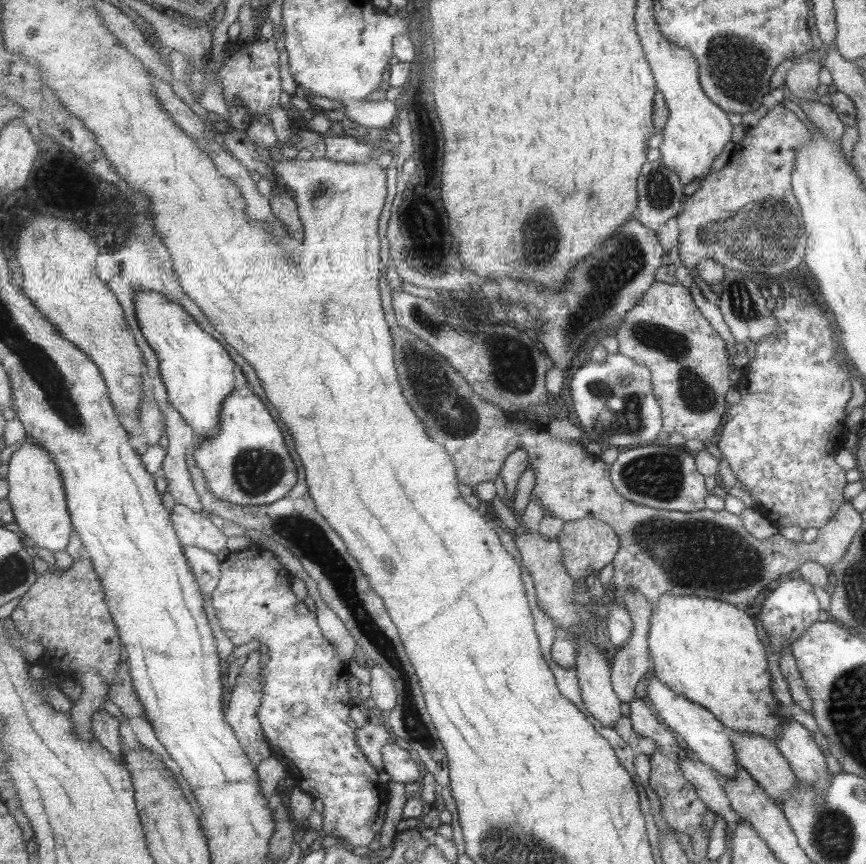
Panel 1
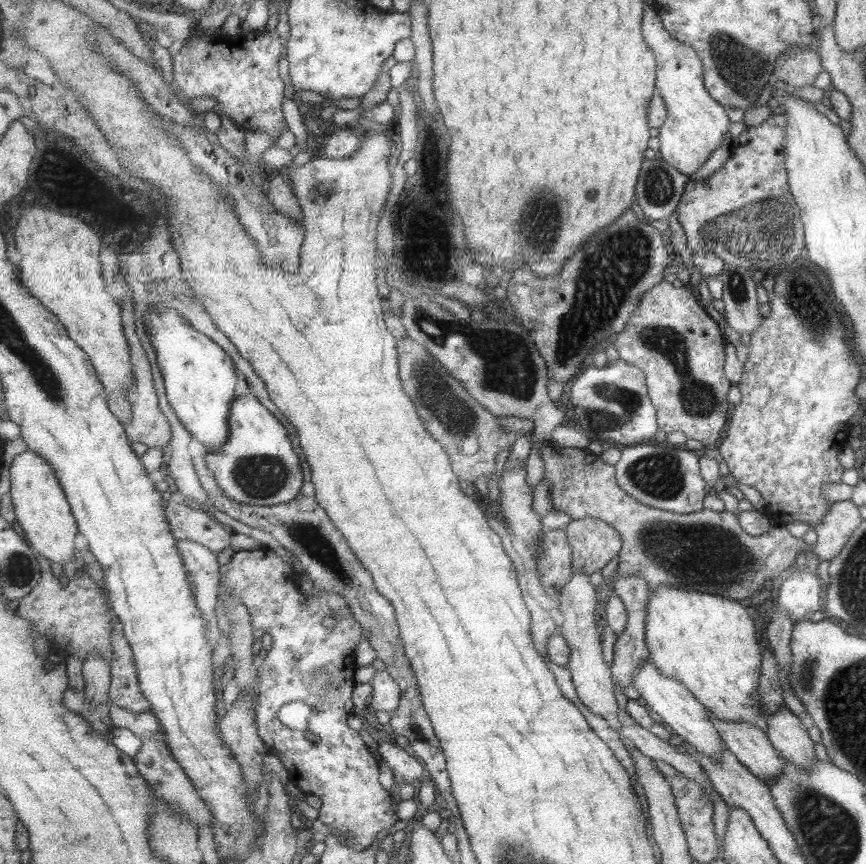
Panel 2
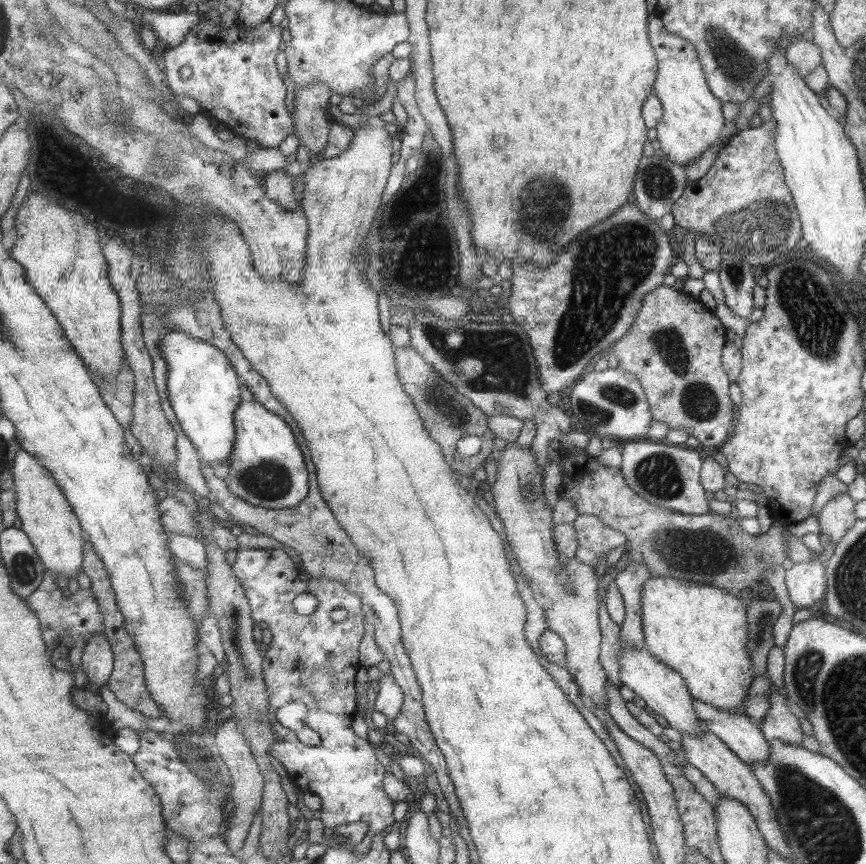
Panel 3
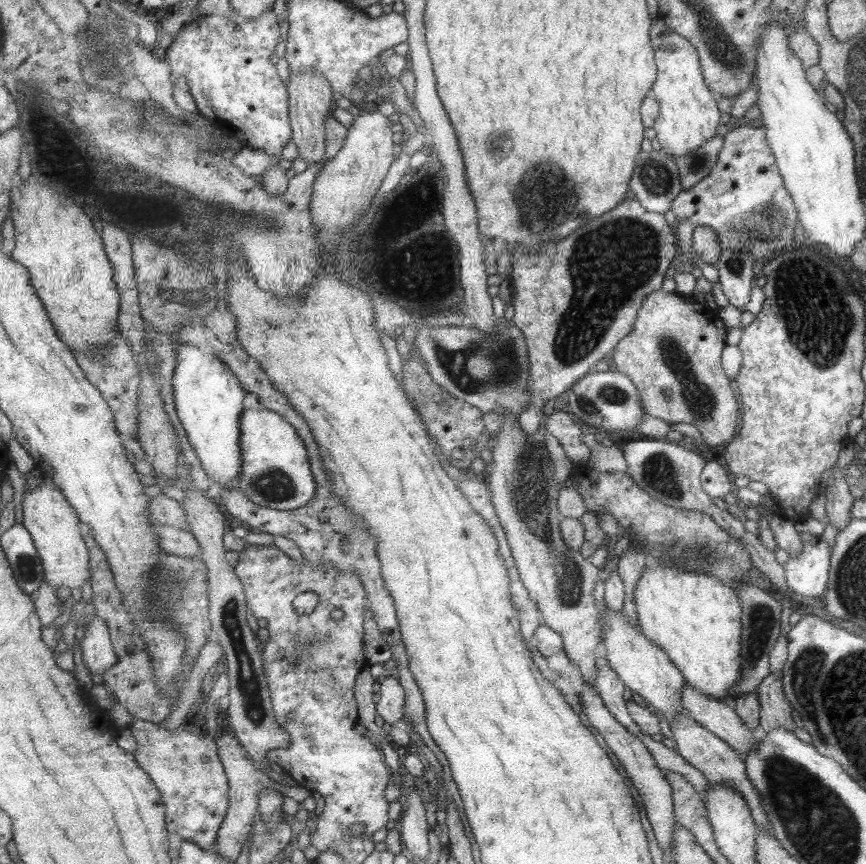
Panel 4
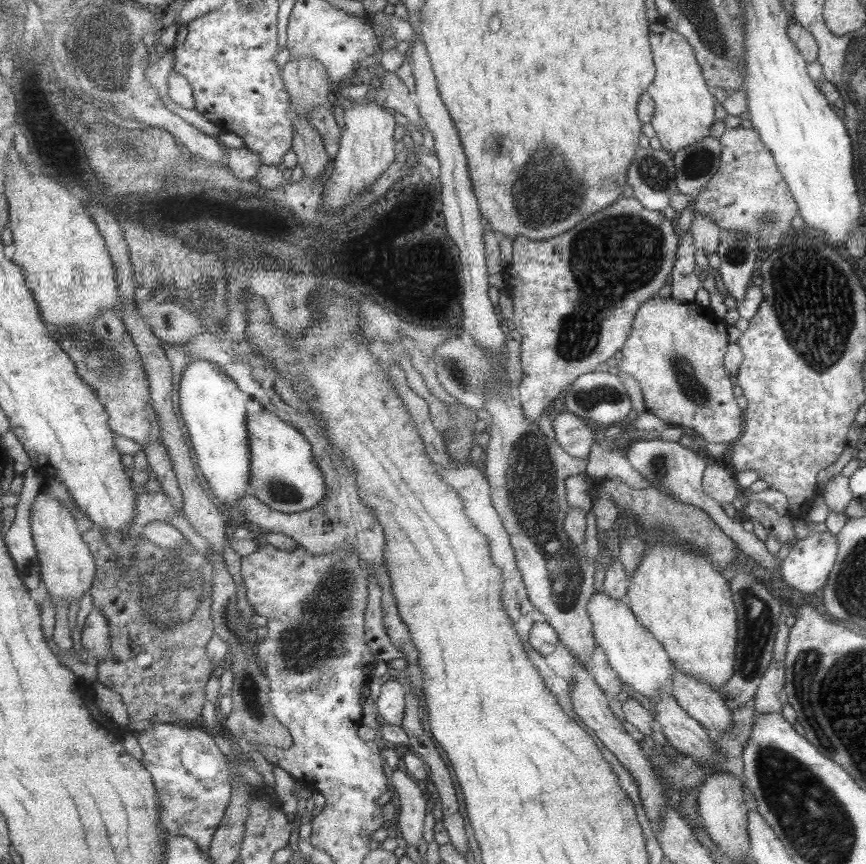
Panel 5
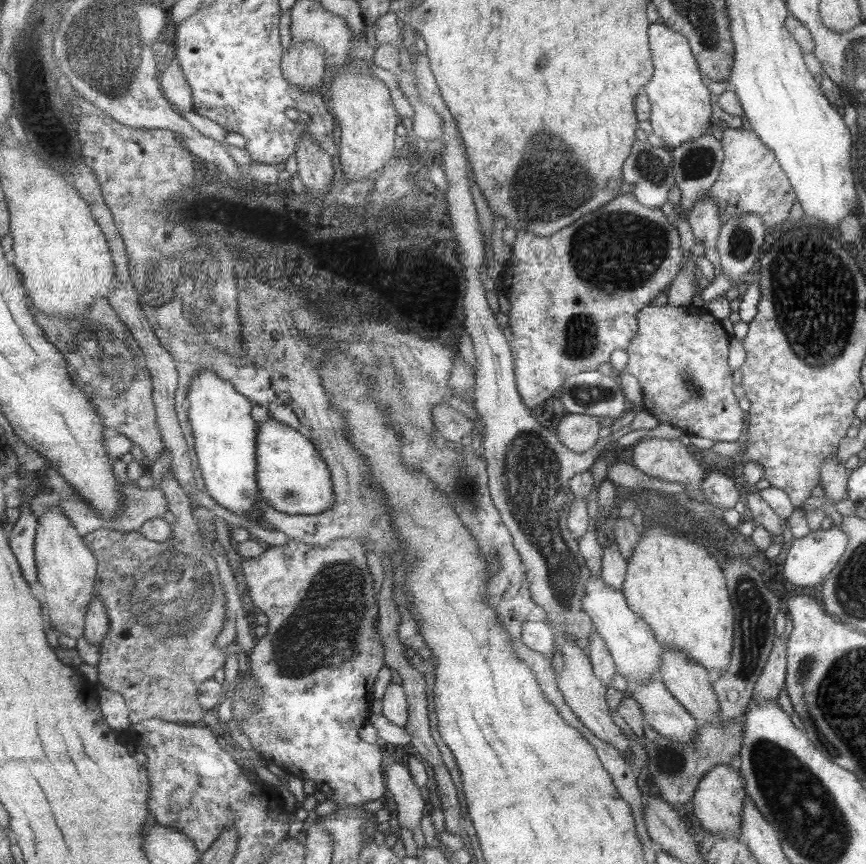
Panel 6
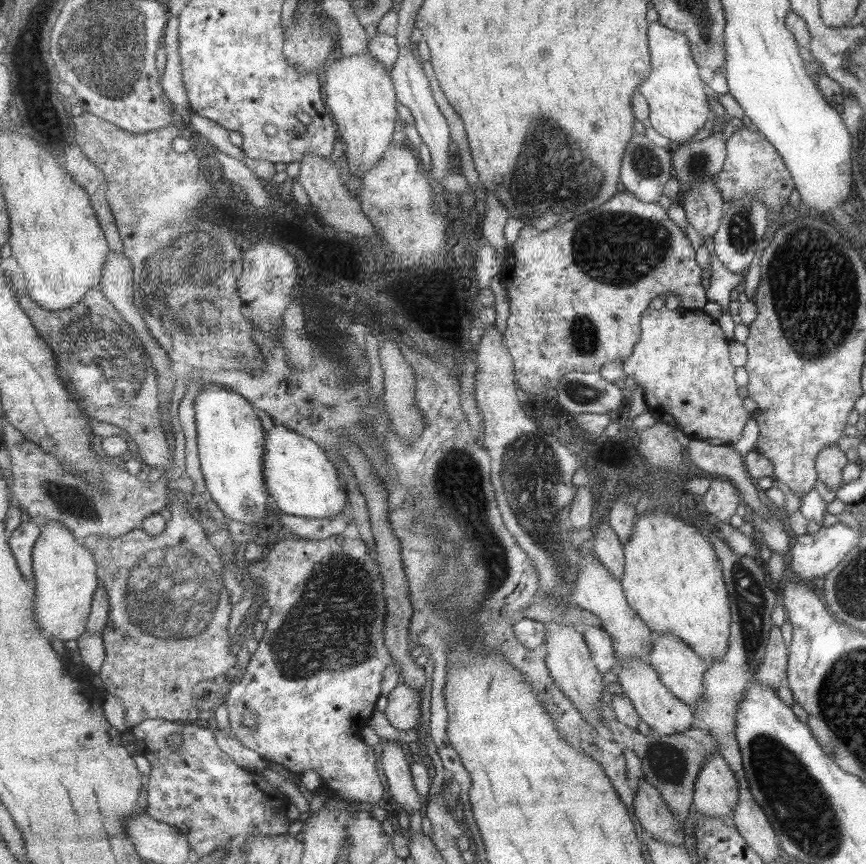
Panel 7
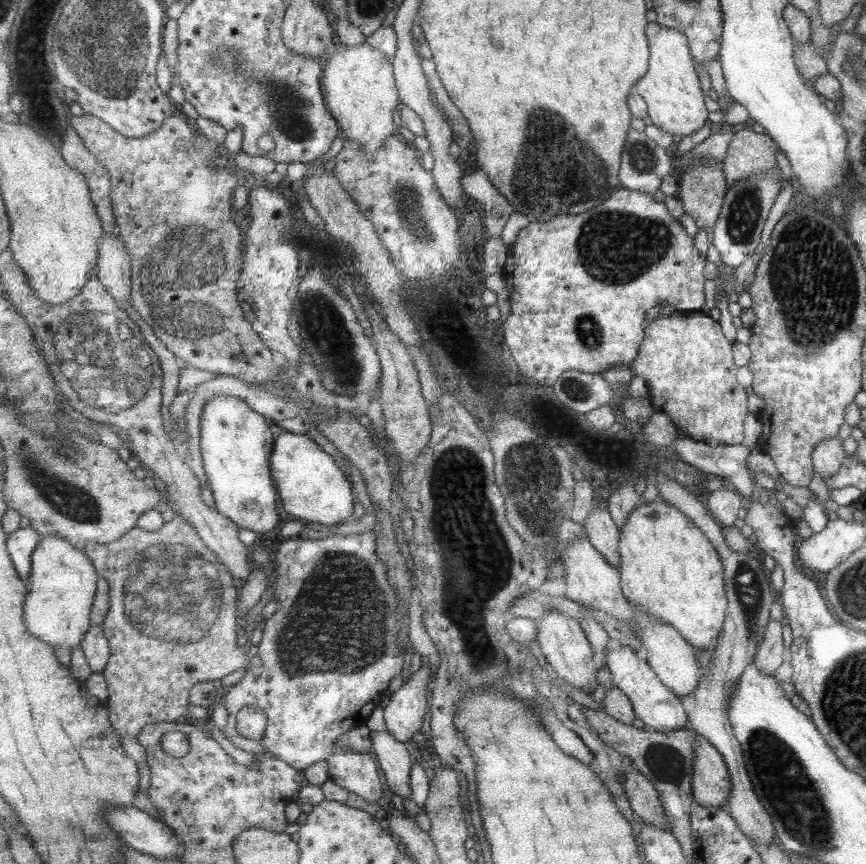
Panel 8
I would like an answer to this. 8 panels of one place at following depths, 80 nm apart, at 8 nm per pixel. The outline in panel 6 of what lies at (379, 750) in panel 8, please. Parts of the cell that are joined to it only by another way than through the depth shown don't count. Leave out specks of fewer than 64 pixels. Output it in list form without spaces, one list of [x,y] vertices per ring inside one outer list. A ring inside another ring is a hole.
[[[391,749],[391,760],[386,767],[388,790],[397,805],[399,825],[415,832],[421,826],[428,807],[426,791],[415,782],[407,765],[404,766],[394,749]]]

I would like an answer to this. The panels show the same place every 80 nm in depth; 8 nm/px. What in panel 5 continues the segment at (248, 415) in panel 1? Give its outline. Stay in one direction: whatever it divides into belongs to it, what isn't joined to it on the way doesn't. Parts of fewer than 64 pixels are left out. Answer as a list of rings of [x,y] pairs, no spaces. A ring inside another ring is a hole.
[[[270,410],[248,416],[251,480],[248,492],[272,509],[289,513],[313,508],[325,498],[325,479],[317,466],[312,444],[300,431]]]

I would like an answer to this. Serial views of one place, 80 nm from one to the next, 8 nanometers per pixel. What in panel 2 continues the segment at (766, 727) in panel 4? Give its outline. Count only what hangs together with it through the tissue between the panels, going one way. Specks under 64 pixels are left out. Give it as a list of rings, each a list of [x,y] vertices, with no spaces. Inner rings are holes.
[[[785,706],[777,713],[767,716],[765,729],[772,748],[784,760],[808,770],[816,761],[813,745],[805,726]]]

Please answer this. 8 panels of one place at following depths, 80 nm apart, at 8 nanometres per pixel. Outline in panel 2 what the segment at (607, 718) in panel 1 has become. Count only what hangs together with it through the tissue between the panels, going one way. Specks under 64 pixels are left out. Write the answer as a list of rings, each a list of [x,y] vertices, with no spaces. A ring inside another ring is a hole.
[[[575,570],[572,580],[562,590],[559,600],[559,610],[563,614],[564,622],[559,627],[559,634],[562,634],[569,643],[572,650],[571,661],[567,668],[573,674],[576,690],[580,700],[599,716],[609,714],[619,715],[619,704],[612,686],[612,668],[603,658],[603,644],[599,638],[599,630],[595,624],[595,610],[597,610],[597,592],[595,586],[589,582],[589,574],[582,570]]]

